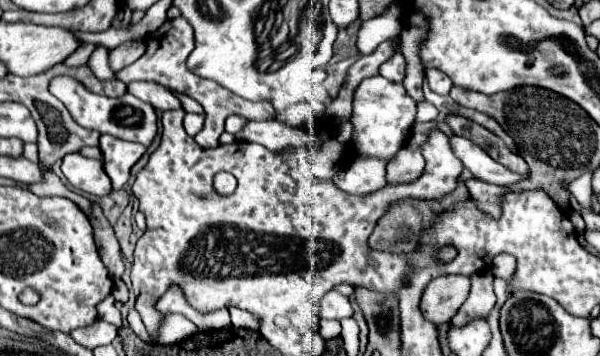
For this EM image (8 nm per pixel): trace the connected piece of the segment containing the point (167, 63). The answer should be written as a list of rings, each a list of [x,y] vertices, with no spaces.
[[[184,17],[178,19],[168,19],[156,33],[148,35],[148,51],[142,59],[138,59],[136,63],[132,63],[130,67],[126,67],[122,73],[116,73],[120,81],[130,83],[130,81],[154,81],[160,83],[172,91],[178,93],[186,93],[188,97],[196,99],[204,111],[206,111],[206,123],[204,129],[194,137],[194,141],[200,147],[216,147],[218,145],[218,137],[224,131],[224,121],[228,115],[240,115],[248,121],[264,121],[264,119],[274,119],[274,107],[270,103],[250,103],[238,95],[234,95],[232,91],[228,91],[226,87],[210,81],[210,79],[202,79],[198,75],[194,75],[188,67],[186,67],[186,59],[192,51],[192,43],[194,43],[194,31],[190,27],[190,23],[186,23]]]

